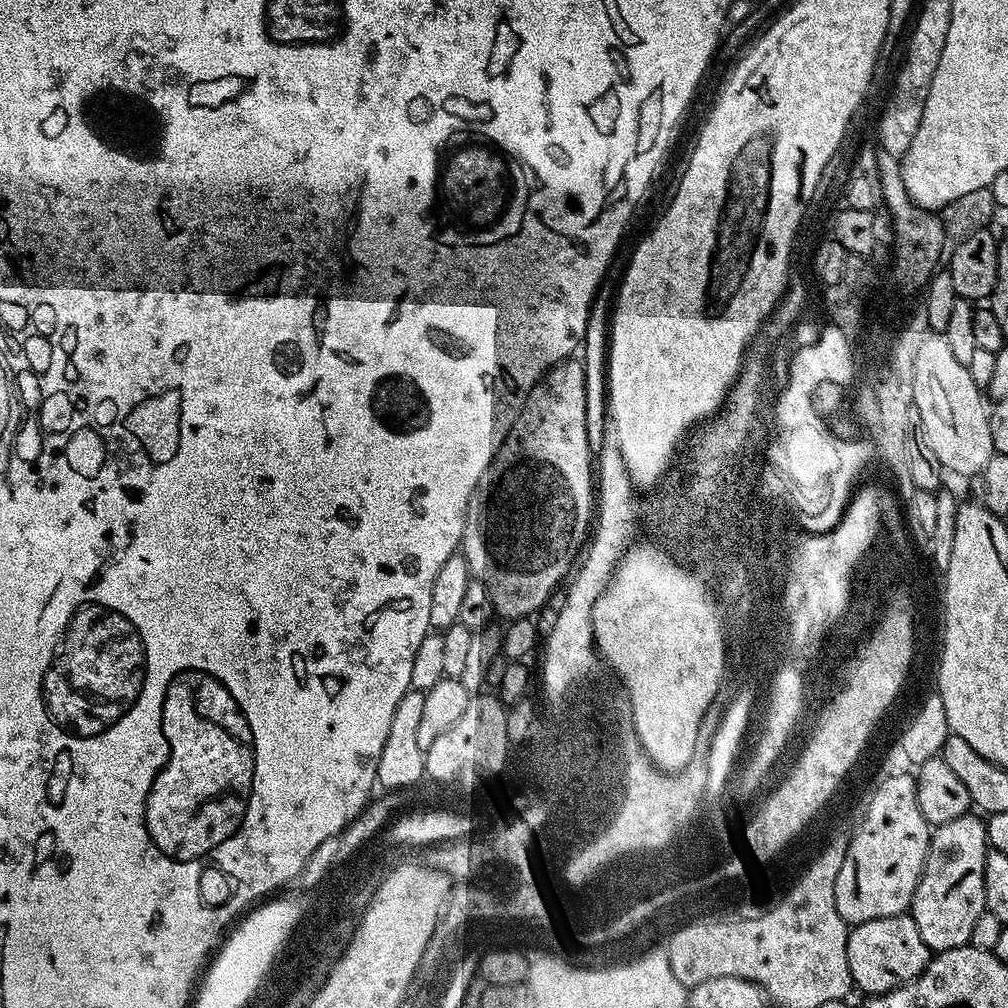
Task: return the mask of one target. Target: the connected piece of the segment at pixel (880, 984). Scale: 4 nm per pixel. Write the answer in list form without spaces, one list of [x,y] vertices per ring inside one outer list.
[[[901,914],[890,918],[878,918],[855,925],[848,933],[848,961],[852,983],[864,994],[892,992],[908,984],[924,973],[930,959],[930,950],[918,934],[918,926],[911,915]]]

